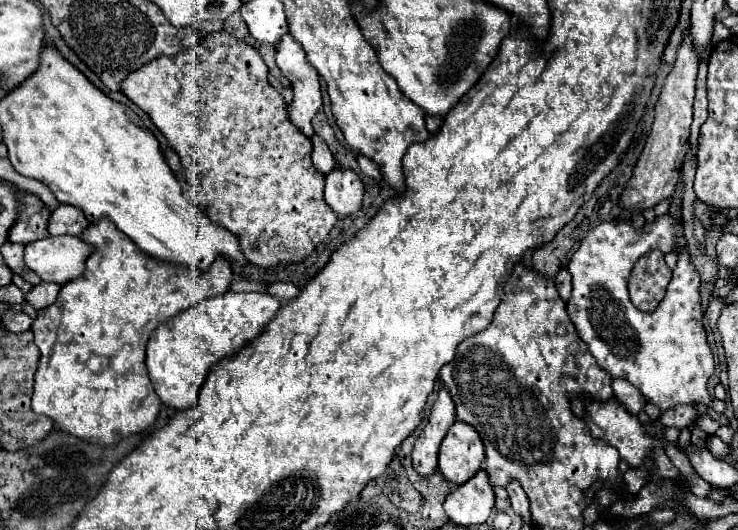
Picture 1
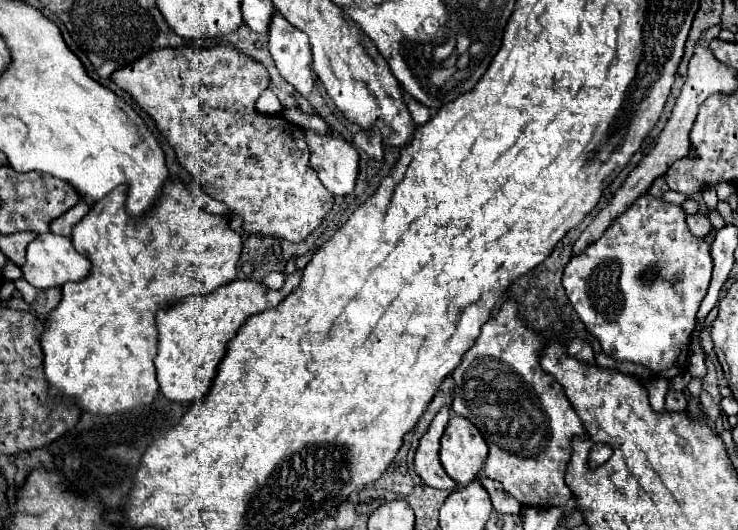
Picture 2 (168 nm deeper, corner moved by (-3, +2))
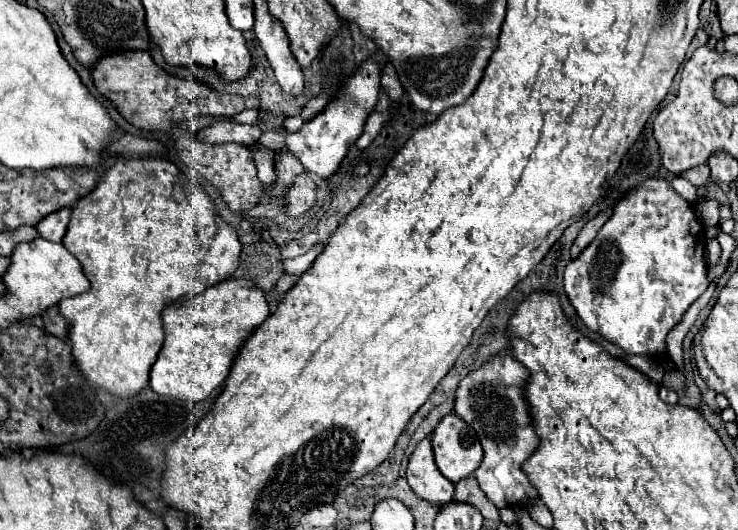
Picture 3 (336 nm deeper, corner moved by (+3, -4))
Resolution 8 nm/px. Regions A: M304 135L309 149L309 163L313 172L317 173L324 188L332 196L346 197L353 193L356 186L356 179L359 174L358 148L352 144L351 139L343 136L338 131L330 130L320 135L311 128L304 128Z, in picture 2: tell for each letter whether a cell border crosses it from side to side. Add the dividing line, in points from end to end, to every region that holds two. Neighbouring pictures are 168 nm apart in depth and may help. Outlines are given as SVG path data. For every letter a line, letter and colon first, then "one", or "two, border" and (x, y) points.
A: one

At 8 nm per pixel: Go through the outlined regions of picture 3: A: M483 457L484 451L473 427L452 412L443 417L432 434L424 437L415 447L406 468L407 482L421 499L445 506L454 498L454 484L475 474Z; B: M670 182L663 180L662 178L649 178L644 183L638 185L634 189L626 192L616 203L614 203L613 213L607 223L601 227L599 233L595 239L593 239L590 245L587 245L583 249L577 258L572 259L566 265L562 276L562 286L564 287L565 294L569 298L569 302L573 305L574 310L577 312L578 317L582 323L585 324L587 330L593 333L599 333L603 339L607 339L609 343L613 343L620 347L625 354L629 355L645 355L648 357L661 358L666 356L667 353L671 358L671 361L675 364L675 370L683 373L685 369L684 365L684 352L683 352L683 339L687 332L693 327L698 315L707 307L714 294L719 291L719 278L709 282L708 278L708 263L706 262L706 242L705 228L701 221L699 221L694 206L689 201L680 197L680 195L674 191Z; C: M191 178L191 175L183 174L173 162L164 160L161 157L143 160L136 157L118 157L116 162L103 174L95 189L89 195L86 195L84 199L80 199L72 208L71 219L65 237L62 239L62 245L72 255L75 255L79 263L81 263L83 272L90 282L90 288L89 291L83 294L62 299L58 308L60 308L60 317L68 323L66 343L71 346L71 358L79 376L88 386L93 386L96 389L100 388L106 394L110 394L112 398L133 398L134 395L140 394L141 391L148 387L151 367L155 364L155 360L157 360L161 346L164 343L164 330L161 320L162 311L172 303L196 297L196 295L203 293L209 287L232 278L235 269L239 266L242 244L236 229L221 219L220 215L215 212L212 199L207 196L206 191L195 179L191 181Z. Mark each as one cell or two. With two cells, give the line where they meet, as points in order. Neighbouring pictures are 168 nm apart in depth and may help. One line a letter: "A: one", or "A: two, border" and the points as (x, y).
A: two, border (430, 436), (431, 450), (438, 470), (454, 483)
B: two, border (710, 282), (666, 335), (665, 341), (668, 352)
C: one

